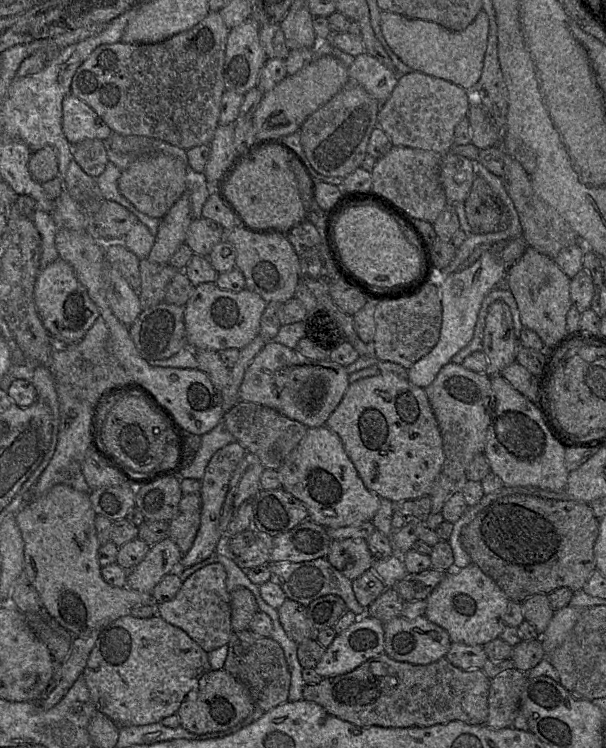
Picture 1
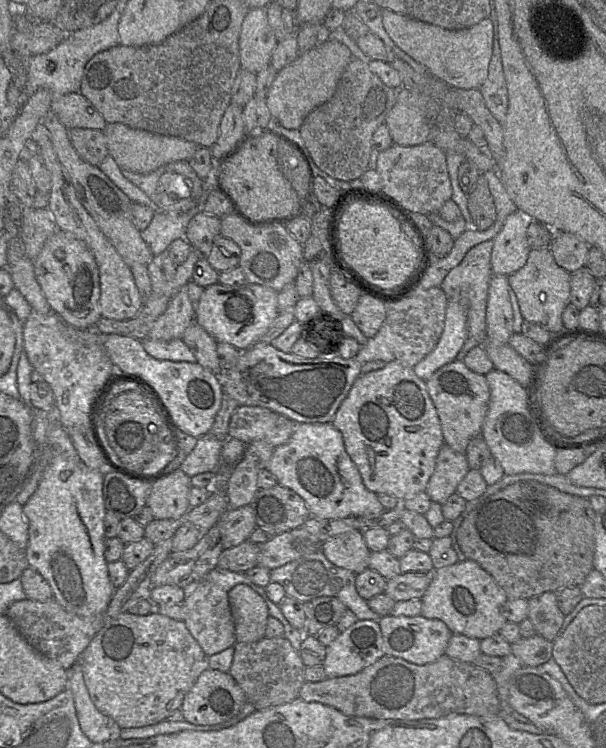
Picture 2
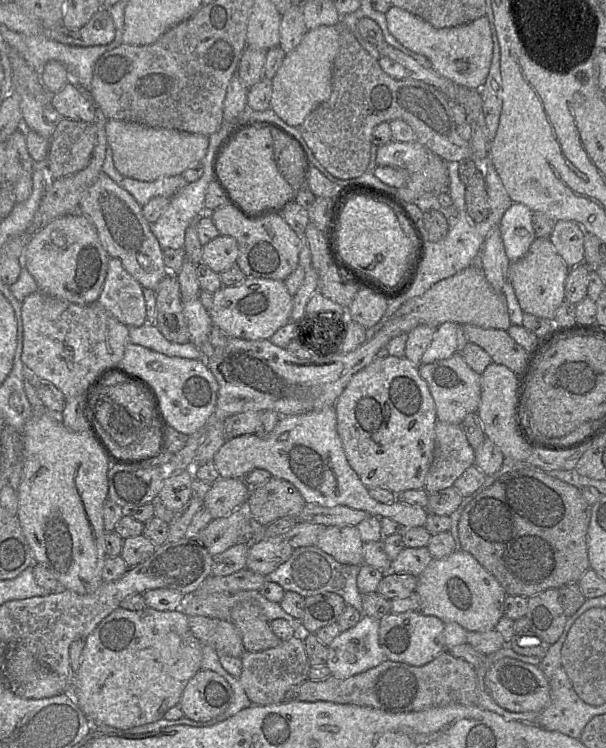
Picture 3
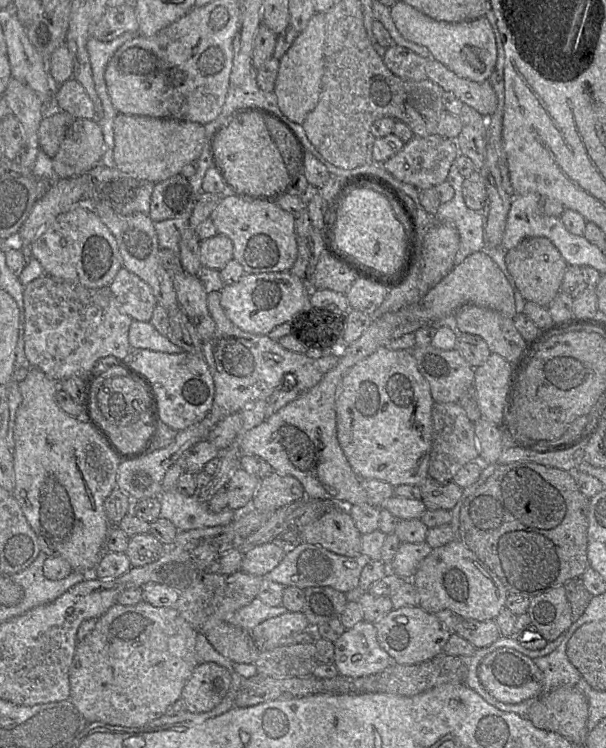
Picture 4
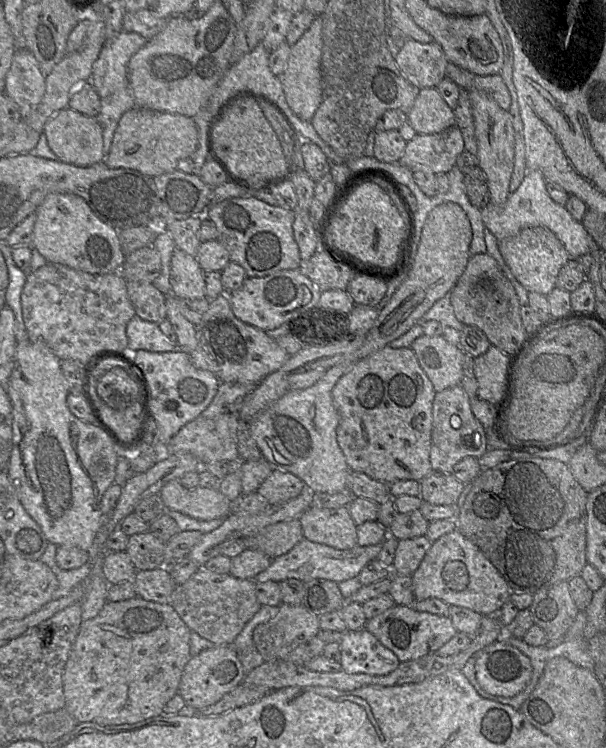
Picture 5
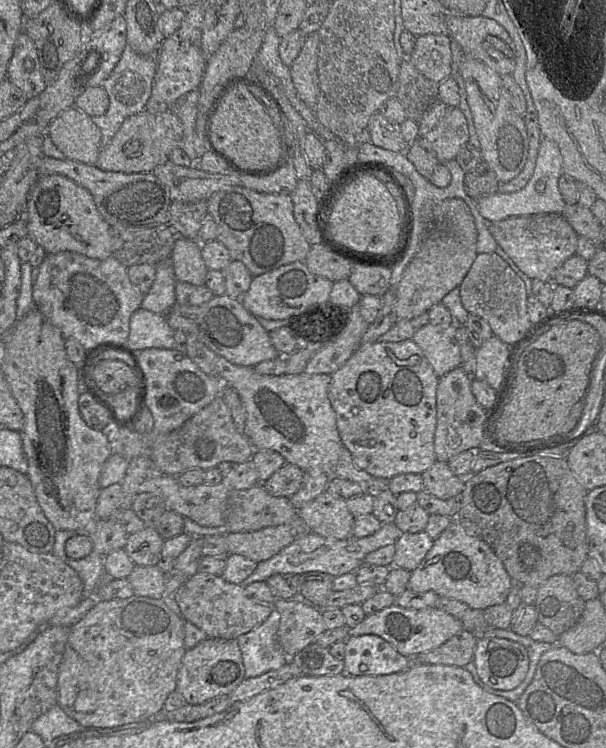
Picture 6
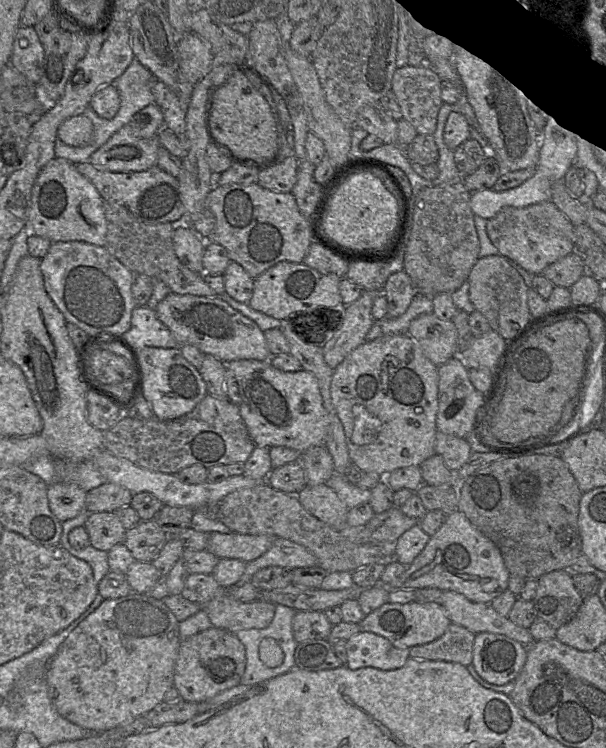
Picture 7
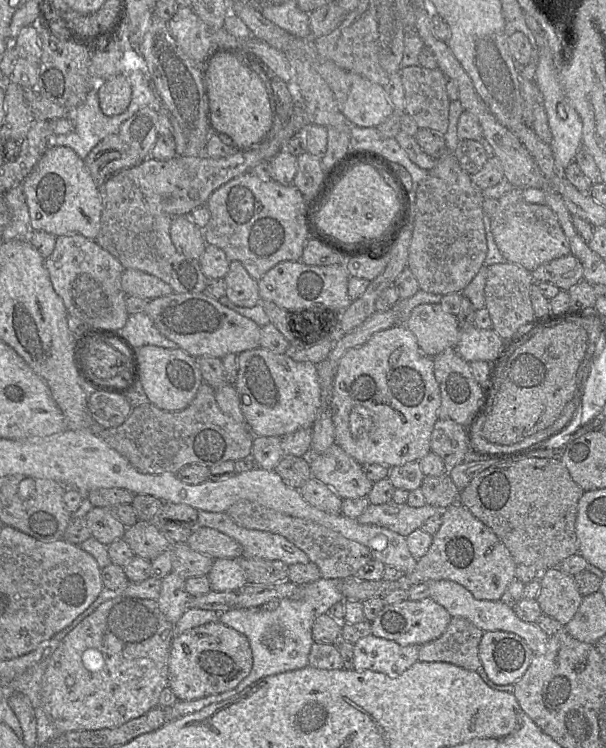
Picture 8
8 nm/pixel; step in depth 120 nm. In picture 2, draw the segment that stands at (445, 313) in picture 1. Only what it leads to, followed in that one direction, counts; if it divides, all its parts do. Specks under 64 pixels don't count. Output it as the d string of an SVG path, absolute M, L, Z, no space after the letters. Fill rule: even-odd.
M518 210L506 218L502 230L493 240L492 275L510 276L526 264L531 250L527 241L531 221ZM449 300L441 337L433 351L413 367L415 374L427 381L439 368L455 361L467 336L467 308Z

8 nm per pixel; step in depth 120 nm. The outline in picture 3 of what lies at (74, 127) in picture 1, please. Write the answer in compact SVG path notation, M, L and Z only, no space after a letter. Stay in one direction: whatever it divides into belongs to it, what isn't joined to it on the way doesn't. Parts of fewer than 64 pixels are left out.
M69 82L51 95L51 103L62 118L88 123L94 123L96 119L95 103L84 97L79 89Z

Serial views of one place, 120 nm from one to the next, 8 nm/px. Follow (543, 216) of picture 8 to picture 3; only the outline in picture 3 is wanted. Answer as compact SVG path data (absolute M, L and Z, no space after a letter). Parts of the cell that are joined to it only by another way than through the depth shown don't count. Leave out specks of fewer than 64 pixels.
M536 238L524 257L510 262L508 281L523 312L554 320L557 309L565 301L565 282L569 269L549 238Z

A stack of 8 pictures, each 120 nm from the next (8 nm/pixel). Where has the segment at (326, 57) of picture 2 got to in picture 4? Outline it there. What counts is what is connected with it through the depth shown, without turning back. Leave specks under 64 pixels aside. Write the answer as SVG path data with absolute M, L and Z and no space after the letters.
M315 13L306 28L298 34L287 52L279 59L273 90L277 97L278 108L290 121L300 125L316 107L320 98L324 71L325 31L325 13Z

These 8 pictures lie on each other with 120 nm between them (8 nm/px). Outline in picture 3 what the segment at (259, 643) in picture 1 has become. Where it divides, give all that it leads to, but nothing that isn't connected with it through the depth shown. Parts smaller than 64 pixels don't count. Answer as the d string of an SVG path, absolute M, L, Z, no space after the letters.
M296 635L263 651L245 651L240 659L242 670L238 680L252 705L270 705L285 701L287 691L308 679L311 667L302 635Z

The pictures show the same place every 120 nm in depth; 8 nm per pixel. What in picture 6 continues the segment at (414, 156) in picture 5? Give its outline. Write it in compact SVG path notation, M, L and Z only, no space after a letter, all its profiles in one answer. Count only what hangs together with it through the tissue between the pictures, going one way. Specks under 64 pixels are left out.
M458 107L450 108L439 124L420 137L429 144L438 162L445 164L454 160L463 146L468 143L466 118Z

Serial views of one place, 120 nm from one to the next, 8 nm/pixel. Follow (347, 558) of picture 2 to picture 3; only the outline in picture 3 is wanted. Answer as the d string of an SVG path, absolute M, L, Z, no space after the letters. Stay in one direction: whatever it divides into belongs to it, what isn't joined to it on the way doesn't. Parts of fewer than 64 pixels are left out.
M326 526L316 541L321 550L347 565L364 564L363 545L356 526Z

